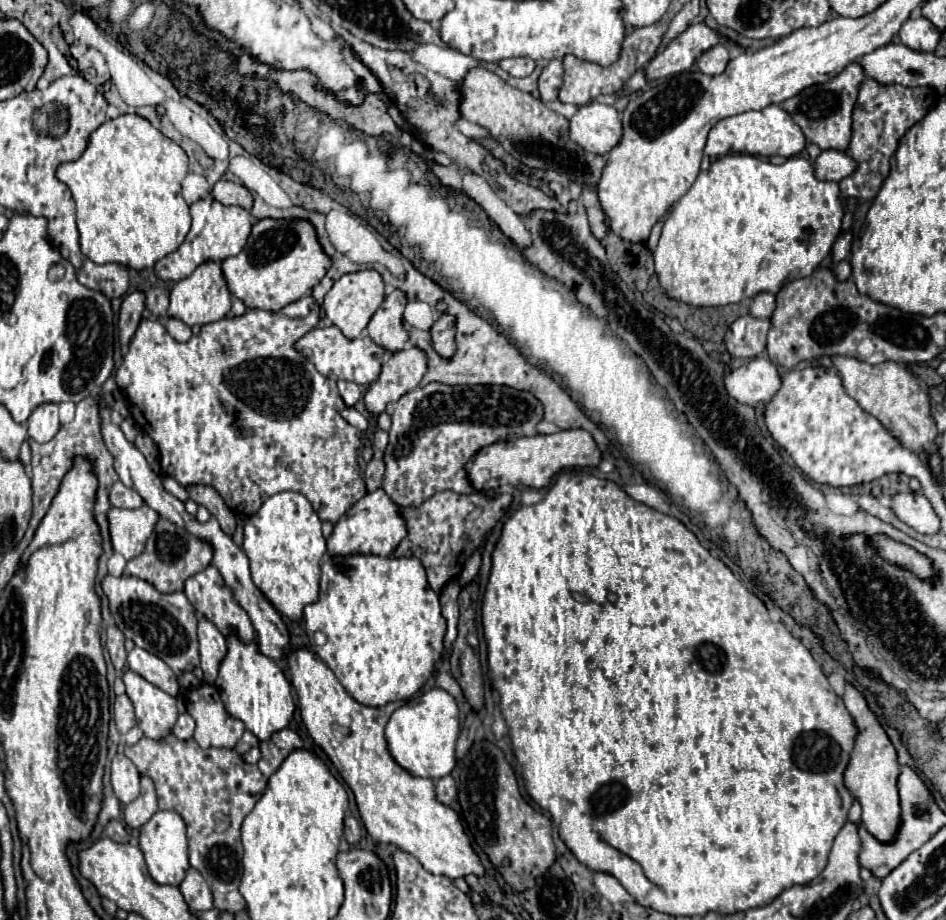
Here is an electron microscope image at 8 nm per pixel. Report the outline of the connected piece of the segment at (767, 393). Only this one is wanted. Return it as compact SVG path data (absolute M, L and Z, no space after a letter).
M764 356L752 358L748 364L742 364L724 376L724 388L728 388L728 394L748 406L766 404L780 386L782 382L776 366Z

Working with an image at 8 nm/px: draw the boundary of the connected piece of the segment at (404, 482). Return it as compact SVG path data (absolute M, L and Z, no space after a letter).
M426 384L422 388L414 388L406 392L398 402L392 414L392 428L390 428L390 444L384 450L384 464L386 474L382 488L388 496L400 506L420 506L424 500L434 496L436 492L454 490L454 492L474 492L470 482L466 480L466 462L484 446L490 446L500 440L516 440L522 436L538 434L536 426L542 420L544 410L540 400L524 390L510 388L510 402L508 402L508 388L506 386L448 386L448 384Z

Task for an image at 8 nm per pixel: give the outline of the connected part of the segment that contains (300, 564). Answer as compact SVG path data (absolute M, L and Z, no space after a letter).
M278 492L270 496L262 508L244 522L244 544L250 558L254 584L274 604L278 612L290 620L300 620L304 606L318 600L320 560L326 552L320 518L312 504L298 492Z

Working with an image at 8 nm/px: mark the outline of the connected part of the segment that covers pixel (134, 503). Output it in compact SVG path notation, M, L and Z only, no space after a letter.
M116 482L112 486L112 492L110 492L110 502L112 506L116 508L140 508L144 504L142 496L138 492L134 492L132 488L124 486L122 482Z

